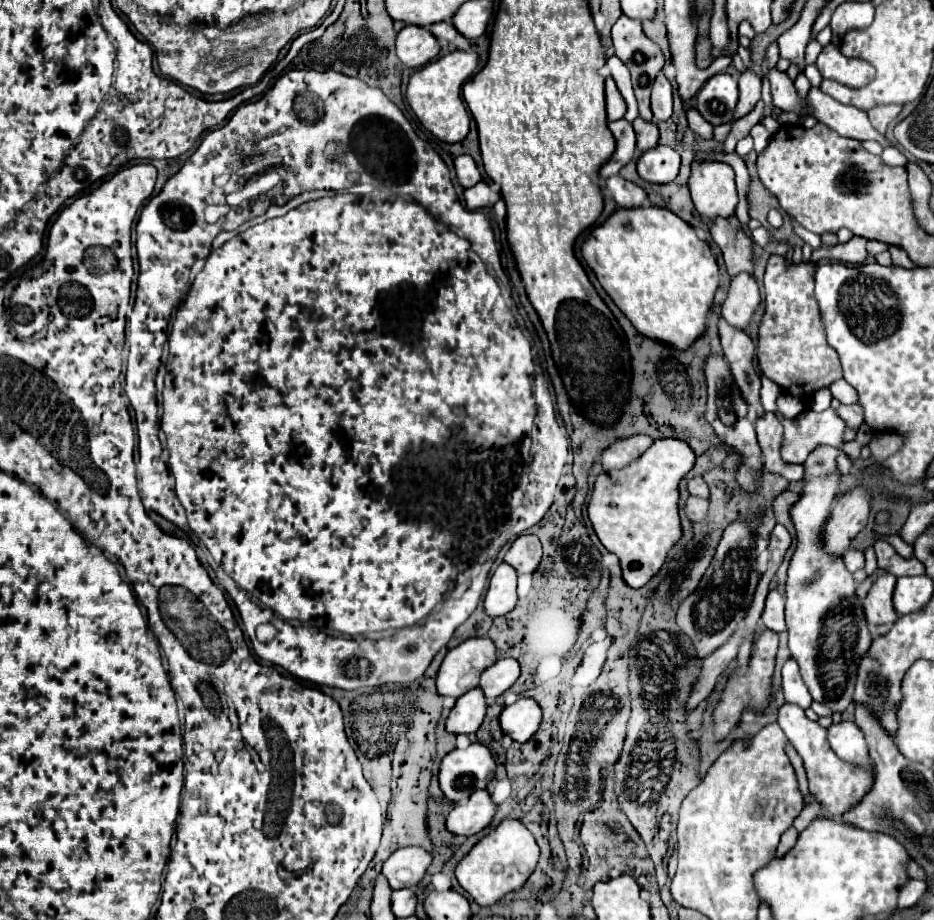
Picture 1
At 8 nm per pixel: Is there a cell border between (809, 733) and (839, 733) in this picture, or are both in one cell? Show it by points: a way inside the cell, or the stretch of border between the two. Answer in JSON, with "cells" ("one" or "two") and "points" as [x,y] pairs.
{"cells":"two","points":[[828,729],[828,742],[832,750],[841,759],[859,764],[860,766],[872,764]]}

